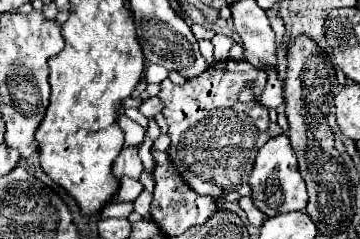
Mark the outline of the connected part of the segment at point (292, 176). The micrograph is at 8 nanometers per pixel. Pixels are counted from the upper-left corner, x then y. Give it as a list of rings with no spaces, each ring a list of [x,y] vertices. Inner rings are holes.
[[[285,134],[271,138],[257,154],[253,172],[249,174],[249,186],[251,186],[251,198],[255,206],[265,214],[265,216],[277,216],[283,212],[293,212],[293,210],[305,210],[307,206],[307,190],[305,182],[297,170],[297,160],[295,152],[287,140]]]

